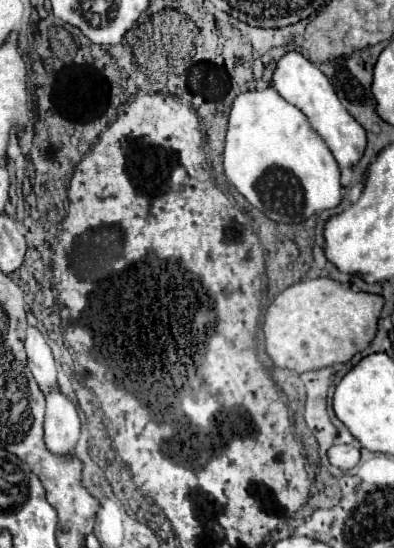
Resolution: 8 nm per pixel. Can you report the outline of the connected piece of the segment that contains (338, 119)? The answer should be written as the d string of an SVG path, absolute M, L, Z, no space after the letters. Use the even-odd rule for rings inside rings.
M287 51L277 61L277 67L273 71L273 87L285 101L299 107L307 115L313 129L323 137L323 141L331 149L339 167L351 167L361 159L365 143L367 143L365 129L361 129L361 125L353 121L349 111L341 105L329 79L301 51Z

